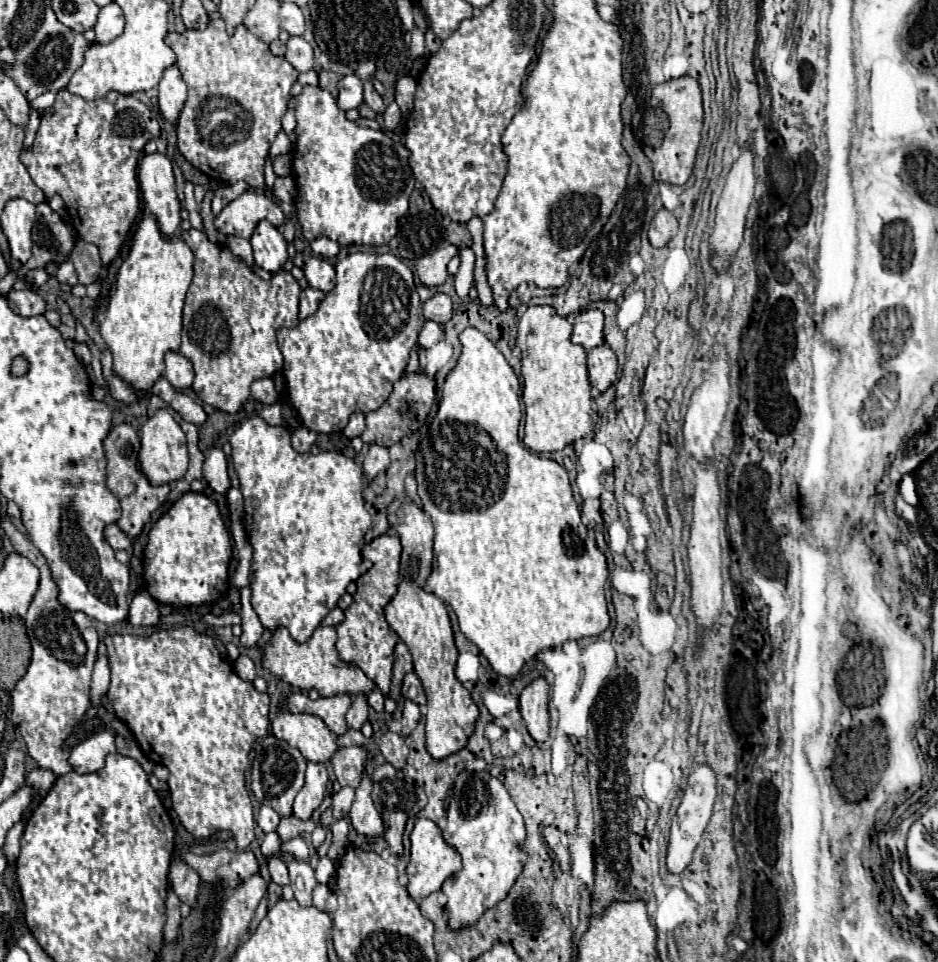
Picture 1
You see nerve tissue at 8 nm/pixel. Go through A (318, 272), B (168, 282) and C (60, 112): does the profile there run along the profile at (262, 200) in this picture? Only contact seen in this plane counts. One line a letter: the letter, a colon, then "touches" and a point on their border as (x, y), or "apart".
A: apart
B: apart
C: apart

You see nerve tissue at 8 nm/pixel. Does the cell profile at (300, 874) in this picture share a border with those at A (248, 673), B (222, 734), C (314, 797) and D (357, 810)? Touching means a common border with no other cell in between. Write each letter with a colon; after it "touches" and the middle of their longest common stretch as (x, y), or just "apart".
A: apart
B: apart
C: apart
D: apart

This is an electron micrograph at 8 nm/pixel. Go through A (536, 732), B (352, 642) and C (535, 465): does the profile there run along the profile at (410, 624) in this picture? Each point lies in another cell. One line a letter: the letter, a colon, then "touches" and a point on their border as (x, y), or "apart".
A: apart
B: touches (396, 587)
C: touches (432, 556)

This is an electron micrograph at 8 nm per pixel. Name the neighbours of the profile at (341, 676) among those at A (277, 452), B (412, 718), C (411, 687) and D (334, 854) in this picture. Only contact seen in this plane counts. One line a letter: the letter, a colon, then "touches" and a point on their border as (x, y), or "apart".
A: touches (293, 637)
B: apart
C: apart
D: apart

